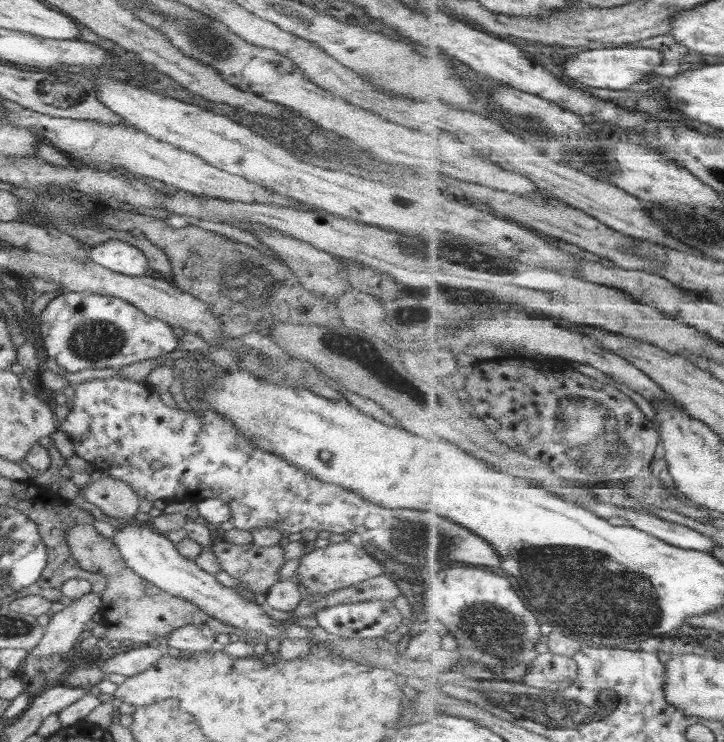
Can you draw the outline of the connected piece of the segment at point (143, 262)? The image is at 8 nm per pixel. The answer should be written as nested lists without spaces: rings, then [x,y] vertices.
[[[122,240],[102,241],[88,248],[88,258],[112,272],[126,276],[144,276],[149,269],[146,255]]]

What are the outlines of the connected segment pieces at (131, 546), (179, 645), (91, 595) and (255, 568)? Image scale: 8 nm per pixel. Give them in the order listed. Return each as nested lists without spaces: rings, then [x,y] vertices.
[[[144,523],[118,524],[112,541],[119,548],[126,566],[136,572],[138,576],[154,583],[173,596],[193,602],[209,616],[221,620],[225,624],[230,624],[235,628],[243,628],[243,630],[260,632],[263,639],[278,638],[283,640],[283,638],[290,638],[293,640],[296,638],[303,640],[311,638],[308,628],[300,627],[296,621],[283,632],[278,626],[284,620],[271,619],[265,612],[267,607],[259,606],[256,601],[245,600],[238,596],[238,592],[233,588],[223,586],[213,574],[202,570],[192,559],[183,557],[174,548],[174,543],[163,533],[146,527]]]
[[[187,625],[172,632],[164,641],[170,648],[178,649],[181,652],[188,650],[191,653],[204,653],[212,650],[215,636],[214,632],[205,625]]]
[[[92,590],[85,596],[73,600],[70,606],[54,614],[44,628],[44,637],[30,653],[37,658],[55,654],[65,656],[75,646],[76,641],[78,643],[86,623],[100,608],[101,596]]]
[[[222,541],[213,545],[220,571],[242,582],[249,591],[266,595],[270,586],[282,581],[278,571],[284,566],[284,547],[261,547],[248,543],[237,545]]]

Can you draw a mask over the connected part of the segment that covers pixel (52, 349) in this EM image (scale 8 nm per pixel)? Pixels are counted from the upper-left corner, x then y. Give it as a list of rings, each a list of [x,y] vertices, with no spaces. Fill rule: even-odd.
[[[62,293],[42,310],[40,323],[44,355],[52,356],[68,372],[86,368],[119,369],[146,359],[160,358],[180,346],[180,337],[174,334],[172,326],[114,296]]]

